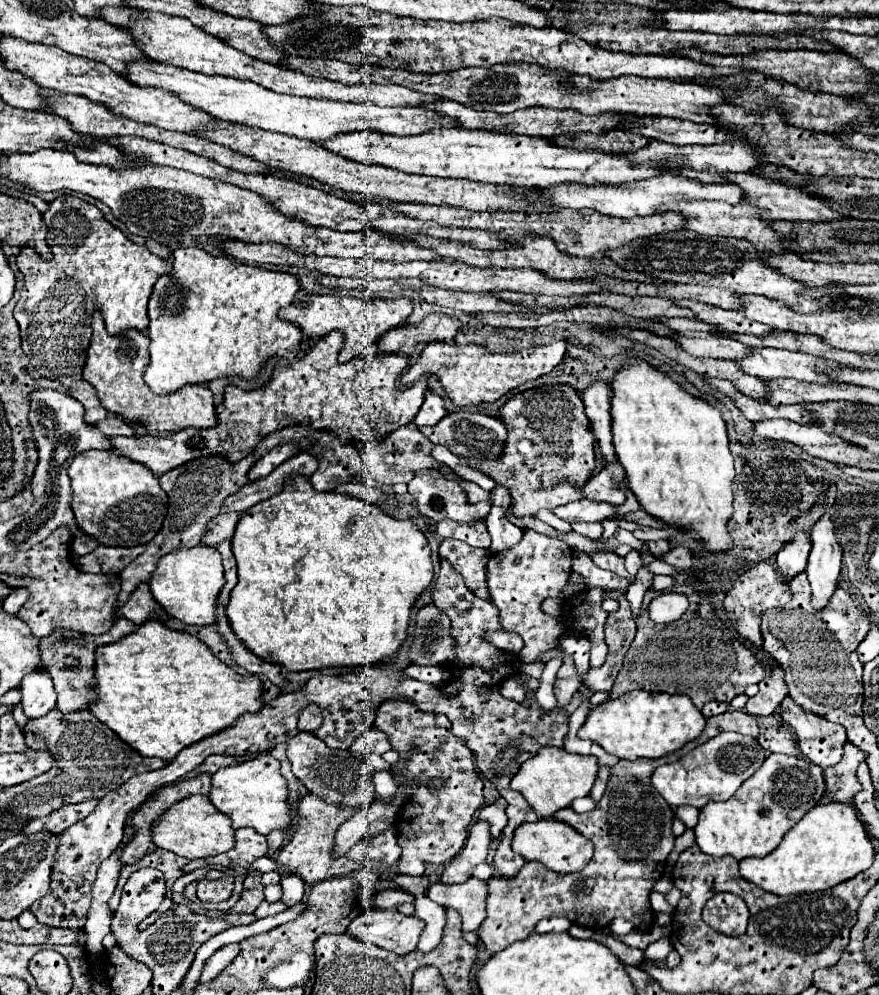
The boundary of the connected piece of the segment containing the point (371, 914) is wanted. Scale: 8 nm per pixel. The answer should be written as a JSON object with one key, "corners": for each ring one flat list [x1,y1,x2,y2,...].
{"corners":[[390,908,362,912,356,920,352,920,348,932,368,944,404,956,418,948,418,940,424,928,424,920,416,916,406,916,396,908]]}

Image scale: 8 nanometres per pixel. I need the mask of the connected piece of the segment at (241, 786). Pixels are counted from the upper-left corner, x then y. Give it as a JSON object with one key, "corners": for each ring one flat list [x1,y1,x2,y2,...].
{"corners":[[262,754,254,760,220,768,212,774,212,786,208,794,210,802,232,820,232,828,250,826,260,834,270,834,272,830,288,828,290,826,290,808,286,804,288,788,286,780,280,774,280,762,270,754]]}

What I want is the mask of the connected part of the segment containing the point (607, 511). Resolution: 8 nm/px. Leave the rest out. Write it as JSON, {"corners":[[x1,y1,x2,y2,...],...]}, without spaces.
{"corners":[[586,498,558,506,554,510,554,514,558,518,562,518,564,522,600,522,604,518,608,520,618,520,618,506,612,506,608,502,588,502]]}

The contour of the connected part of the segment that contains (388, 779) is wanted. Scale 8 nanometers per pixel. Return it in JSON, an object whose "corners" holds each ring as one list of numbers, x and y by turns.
{"corners":[[376,770,374,772,375,790,384,802,390,800,396,791,396,784,392,778,392,774,388,770]]}

